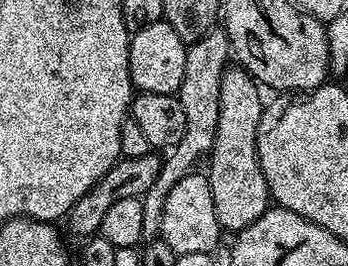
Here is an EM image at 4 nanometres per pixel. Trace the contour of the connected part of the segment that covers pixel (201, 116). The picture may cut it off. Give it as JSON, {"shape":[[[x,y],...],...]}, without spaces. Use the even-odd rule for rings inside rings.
{"shape":[[[221,27],[211,29],[200,40],[193,42],[187,48],[184,79],[176,94],[180,99],[180,107],[184,107],[184,135],[180,139],[180,143],[165,154],[160,175],[156,175],[156,183],[152,183],[152,187],[142,198],[144,207],[143,238],[154,239],[159,236],[164,199],[168,199],[168,191],[172,191],[172,187],[176,187],[176,183],[180,183],[180,179],[195,172],[197,165],[194,164],[201,157],[203,160],[213,147],[213,139],[217,131],[217,116],[220,110],[218,96],[220,95],[221,77],[228,68],[231,57],[230,40],[226,38],[226,30]]]}

